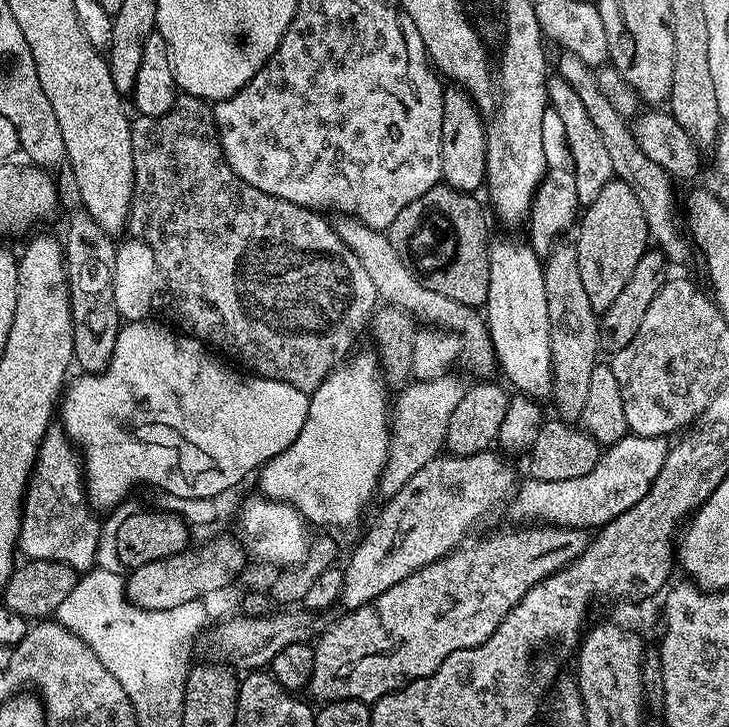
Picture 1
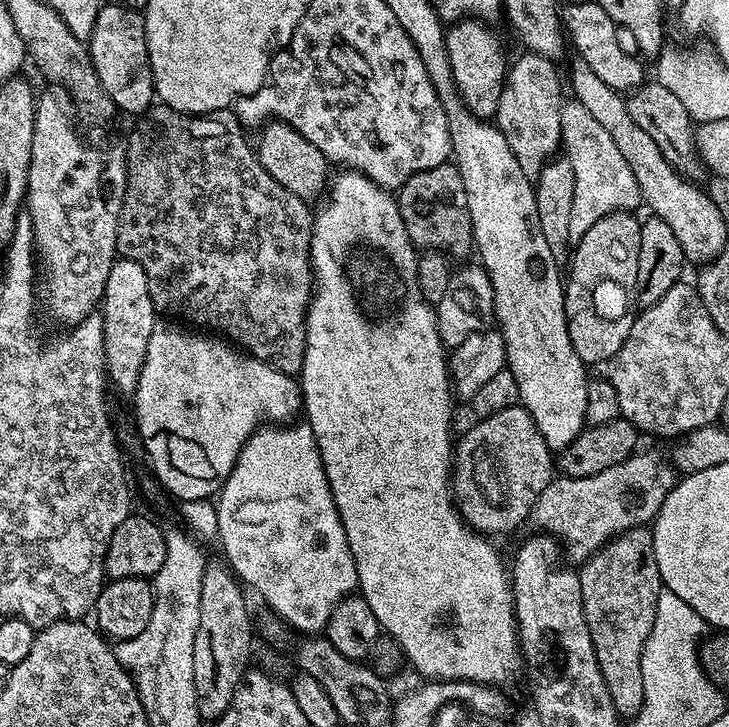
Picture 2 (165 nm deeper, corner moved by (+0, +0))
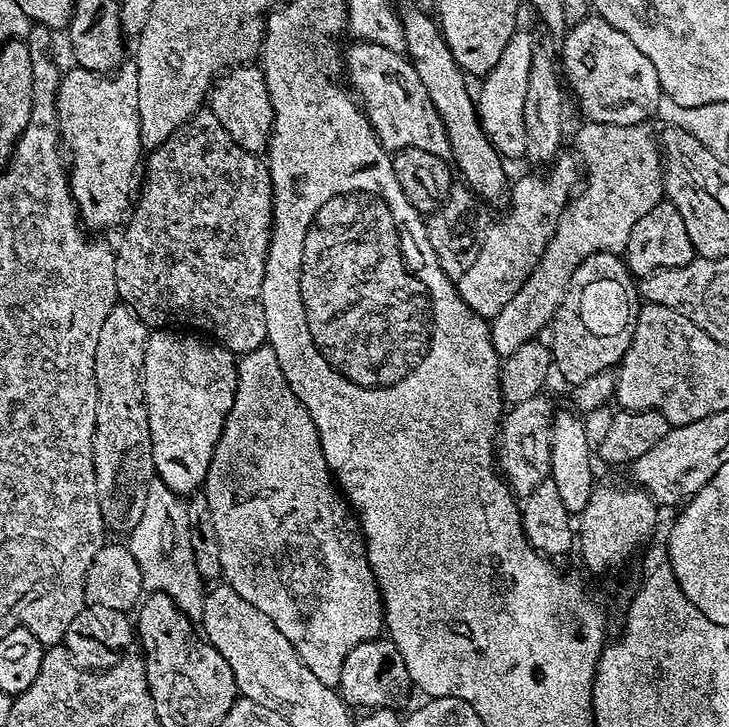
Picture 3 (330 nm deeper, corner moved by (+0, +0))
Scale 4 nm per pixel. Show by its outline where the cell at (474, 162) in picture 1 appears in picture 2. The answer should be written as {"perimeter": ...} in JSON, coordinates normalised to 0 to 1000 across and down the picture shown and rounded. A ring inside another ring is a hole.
{"perimeter":[[[646,25],[621,32],[610,43],[612,74],[617,80],[617,96],[623,96],[623,113],[636,144],[658,165],[674,166],[689,135],[694,83],[686,55],[674,44],[668,32]]]}

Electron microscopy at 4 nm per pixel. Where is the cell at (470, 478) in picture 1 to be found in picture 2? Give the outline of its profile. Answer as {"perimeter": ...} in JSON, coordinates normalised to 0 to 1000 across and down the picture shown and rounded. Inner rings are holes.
{"perimeter":[[[716,558],[690,561],[652,580],[632,605],[630,601],[624,607],[617,675],[626,702],[642,725],[682,740],[728,711],[738,680],[760,657],[760,622]]]}

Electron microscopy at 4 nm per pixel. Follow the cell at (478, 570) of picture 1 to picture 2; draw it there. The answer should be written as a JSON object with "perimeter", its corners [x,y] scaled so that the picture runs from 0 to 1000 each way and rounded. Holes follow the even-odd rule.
{"perimeter":[[[881,622],[848,641],[837,641],[837,646],[804,657],[764,653],[749,674],[738,680],[728,719],[735,719],[742,733],[761,739],[771,750],[772,763],[779,763],[786,777],[800,776],[841,737],[893,722],[903,702],[908,702],[908,691],[914,691],[926,669],[930,651],[912,629],[909,633],[900,622]]]}

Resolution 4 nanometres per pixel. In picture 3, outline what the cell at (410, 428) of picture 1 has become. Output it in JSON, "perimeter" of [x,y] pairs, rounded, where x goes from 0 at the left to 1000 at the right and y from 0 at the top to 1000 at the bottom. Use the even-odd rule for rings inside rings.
{"perimeter":[[[805,168],[790,182],[790,204],[798,231],[804,241],[798,248],[798,257],[786,268],[781,282],[774,287],[771,300],[743,355],[733,366],[733,371],[724,378],[723,388],[689,421],[689,426],[674,436],[675,475],[686,491],[705,487],[711,476],[737,466],[741,455],[750,453],[763,435],[765,421],[771,421],[771,410],[782,393],[782,382],[787,382],[787,371],[809,355],[816,347],[844,347],[860,343],[864,333],[864,322],[870,311],[875,311],[877,303],[892,294],[897,283],[903,283],[914,270],[914,226],[908,219],[908,204],[894,188],[888,169],[881,171],[824,171],[822,168]]]}

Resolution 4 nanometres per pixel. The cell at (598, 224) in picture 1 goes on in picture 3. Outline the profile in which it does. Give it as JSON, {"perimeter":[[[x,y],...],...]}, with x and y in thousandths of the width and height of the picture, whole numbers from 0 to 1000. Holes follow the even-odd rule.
{"perimeter":[[[816,347],[787,371],[782,393],[754,447],[757,499],[781,531],[804,525],[815,514],[844,508],[870,465],[875,428],[875,391],[857,354],[844,347]]]}

